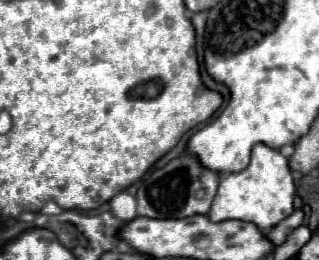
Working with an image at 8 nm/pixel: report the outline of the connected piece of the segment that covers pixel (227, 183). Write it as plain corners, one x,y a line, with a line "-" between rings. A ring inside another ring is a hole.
257,144
253,148
251,162
245,170
231,172
229,176
221,178
219,190
215,194
209,212
209,220
213,222
243,220
255,222
261,230
269,230
293,212
293,198
295,198
295,184
291,170
287,166
287,158
281,156
279,150
269,148
267,144

